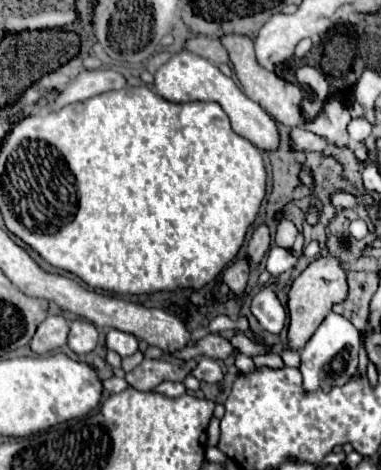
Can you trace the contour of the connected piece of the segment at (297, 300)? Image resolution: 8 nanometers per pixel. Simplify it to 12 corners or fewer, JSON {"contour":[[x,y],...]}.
{"contour":[[315,259],[289,289],[289,351],[301,351],[333,303],[345,271]]}

